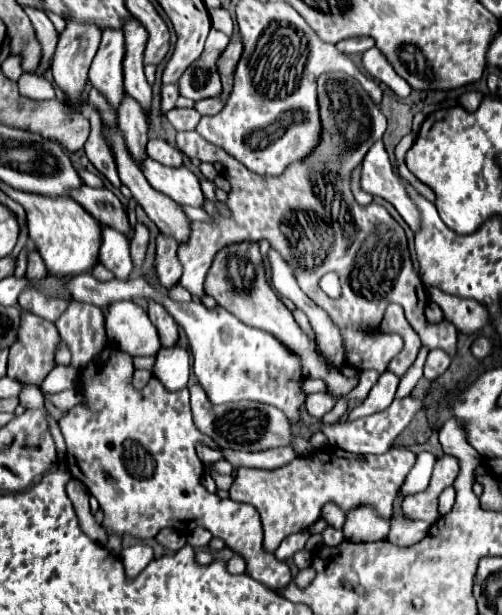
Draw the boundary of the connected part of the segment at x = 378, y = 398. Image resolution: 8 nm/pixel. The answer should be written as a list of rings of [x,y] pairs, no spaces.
[[[383,372],[377,380],[377,384],[371,388],[369,396],[365,398],[365,402],[357,408],[353,408],[347,416],[347,420],[355,420],[359,416],[371,416],[375,412],[381,412],[383,408],[387,408],[391,402],[393,402],[393,396],[395,396],[395,390],[397,390],[397,384],[399,384],[399,378],[391,372]]]

